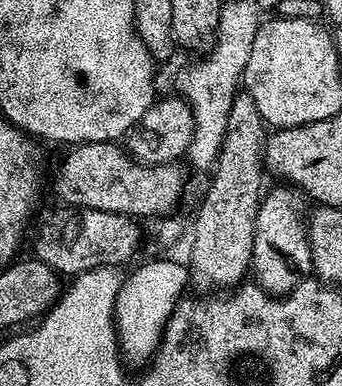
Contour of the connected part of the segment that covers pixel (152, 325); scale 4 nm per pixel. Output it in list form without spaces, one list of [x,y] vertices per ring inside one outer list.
[[[150,261],[123,280],[114,308],[114,323],[118,331],[118,348],[127,362],[146,363],[153,357],[162,342],[168,319],[187,292],[189,279],[189,268],[183,262],[181,265],[178,261]]]

